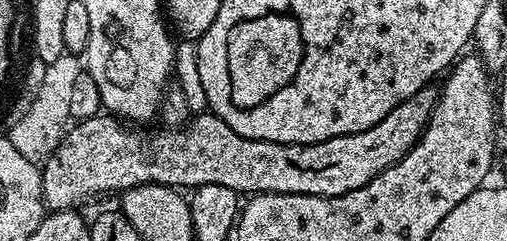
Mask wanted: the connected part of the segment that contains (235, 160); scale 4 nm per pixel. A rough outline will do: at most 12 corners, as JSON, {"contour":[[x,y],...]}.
{"contour":[[428,85],[374,127],[309,145],[246,139],[211,111],[147,133],[76,121],[43,158],[76,211],[149,183],[346,195],[424,134]]}

